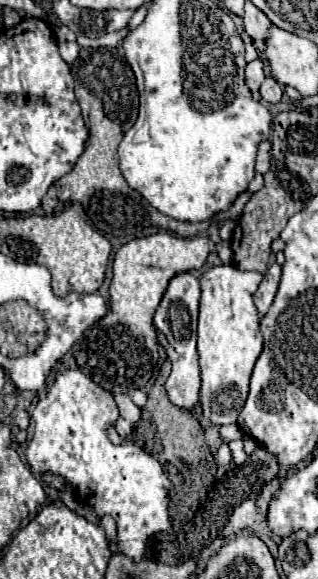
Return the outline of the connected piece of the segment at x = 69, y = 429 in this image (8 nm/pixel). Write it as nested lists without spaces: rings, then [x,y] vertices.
[[[68,369],[60,373],[54,385],[48,389],[46,397],[40,399],[32,411],[32,435],[28,439],[26,461],[36,475],[52,473],[64,477],[68,483],[76,487],[76,493],[82,501],[86,501],[98,517],[112,515],[118,525],[118,547],[120,551],[140,561],[152,549],[152,537],[156,533],[172,533],[170,523],[170,505],[168,505],[168,491],[170,479],[164,473],[158,459],[148,455],[144,449],[136,447],[132,441],[124,441],[122,445],[110,443],[107,429],[115,425],[119,411],[112,393],[98,387],[90,377],[86,377],[80,369]]]

